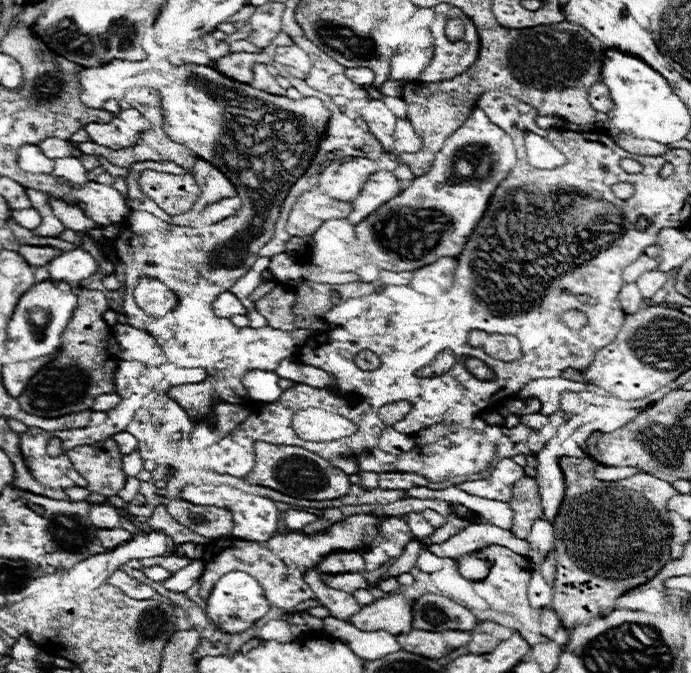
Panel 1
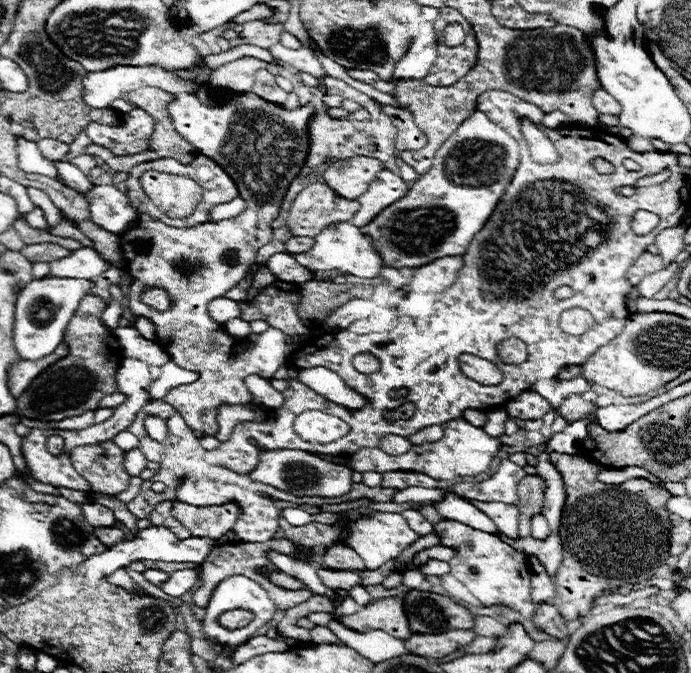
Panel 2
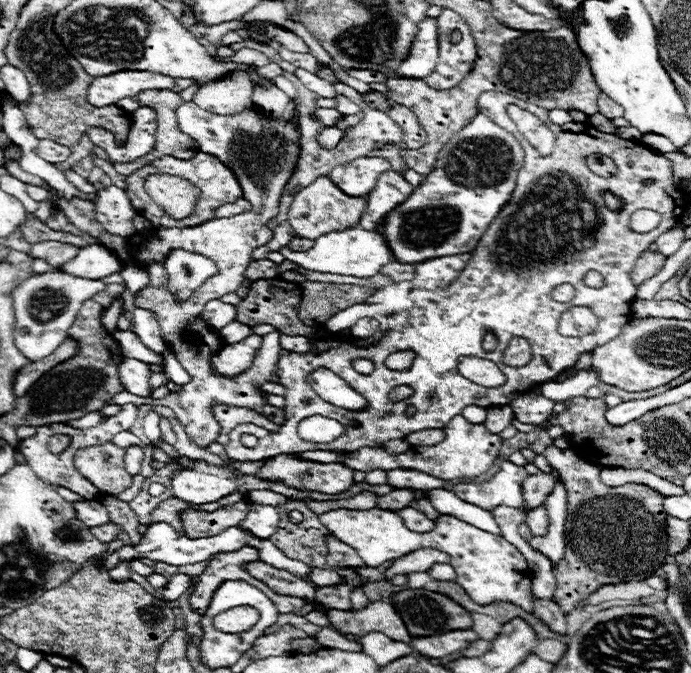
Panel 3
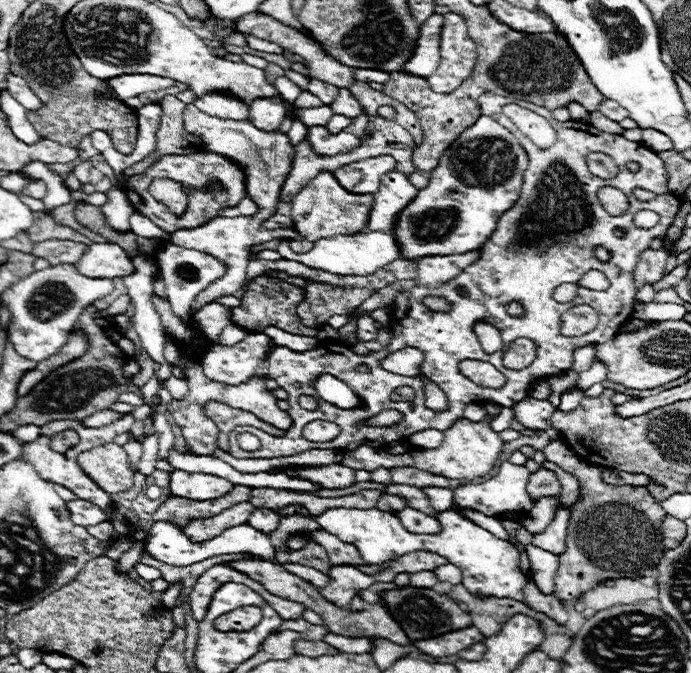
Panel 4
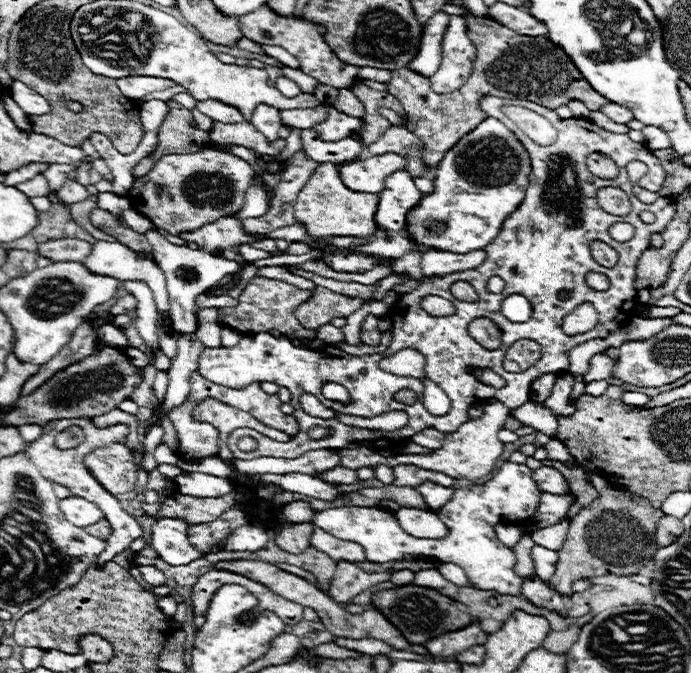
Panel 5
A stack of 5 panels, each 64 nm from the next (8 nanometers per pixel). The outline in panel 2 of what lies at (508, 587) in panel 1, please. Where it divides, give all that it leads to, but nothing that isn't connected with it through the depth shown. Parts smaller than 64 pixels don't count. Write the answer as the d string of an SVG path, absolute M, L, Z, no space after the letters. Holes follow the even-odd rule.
M442 520L434 524L434 532L440 538L438 546L448 546L454 550L452 574L474 594L474 598L478 598L484 606L504 604L526 618L534 616L536 604L532 602L532 598L518 598L518 596L530 596L530 566L522 552L514 550L494 534L474 530L456 520Z

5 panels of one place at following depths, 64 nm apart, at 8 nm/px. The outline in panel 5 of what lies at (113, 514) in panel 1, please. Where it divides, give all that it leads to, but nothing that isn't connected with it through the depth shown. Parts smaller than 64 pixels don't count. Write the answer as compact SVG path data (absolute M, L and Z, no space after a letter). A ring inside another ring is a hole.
M68 496L60 500L60 510L68 522L72 522L74 526L82 526L82 528L86 524L94 524L96 520L104 518L104 514L92 502L78 498L78 496Z

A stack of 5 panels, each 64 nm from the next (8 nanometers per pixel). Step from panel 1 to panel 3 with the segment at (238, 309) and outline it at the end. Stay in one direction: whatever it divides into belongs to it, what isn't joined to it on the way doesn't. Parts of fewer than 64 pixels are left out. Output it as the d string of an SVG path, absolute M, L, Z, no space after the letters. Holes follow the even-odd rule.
M210 300L202 312L202 320L214 332L220 332L228 322L236 320L236 306L224 304L220 300Z

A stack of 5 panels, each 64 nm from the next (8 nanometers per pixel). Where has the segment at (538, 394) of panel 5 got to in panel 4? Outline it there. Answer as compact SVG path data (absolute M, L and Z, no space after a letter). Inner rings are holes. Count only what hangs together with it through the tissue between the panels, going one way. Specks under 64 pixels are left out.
M542 378L542 380L532 382L530 396L532 398L538 398L538 400L546 400L550 396L550 382L548 382L548 378Z

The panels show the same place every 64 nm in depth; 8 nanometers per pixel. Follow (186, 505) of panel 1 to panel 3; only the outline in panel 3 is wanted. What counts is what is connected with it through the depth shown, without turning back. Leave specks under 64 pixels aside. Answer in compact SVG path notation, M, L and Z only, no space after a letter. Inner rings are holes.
M238 502L234 506L220 508L216 512L196 512L196 510L186 510L182 514L184 522L184 532L190 538L208 538L216 536L218 532L224 532L230 526L238 526L246 514L248 514L248 504Z

